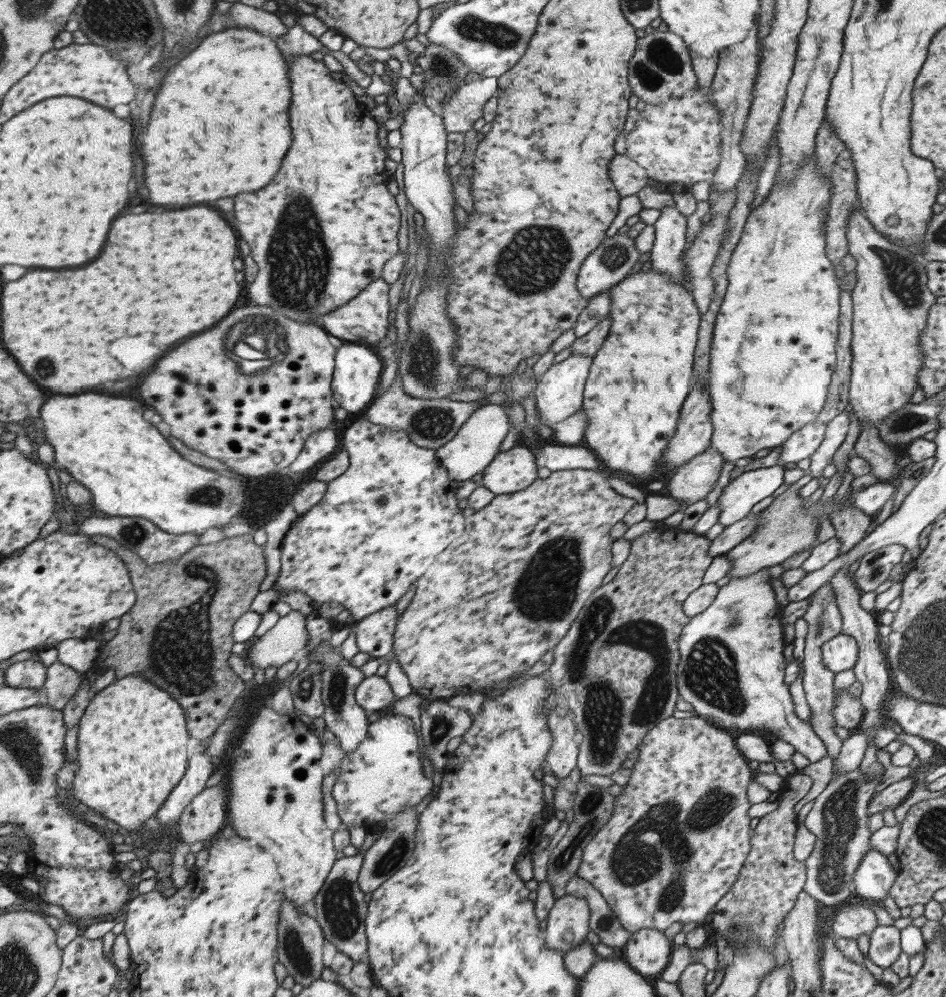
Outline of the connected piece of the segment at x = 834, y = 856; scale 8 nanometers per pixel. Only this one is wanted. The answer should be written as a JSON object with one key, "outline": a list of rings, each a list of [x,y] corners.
{"outline":[[[885,768],[876,769],[876,773],[847,770],[834,770],[833,778],[824,791],[814,800],[812,809],[806,816],[806,828],[816,836],[816,845],[812,855],[804,862],[806,882],[803,894],[814,898],[818,904],[834,906],[847,901],[853,894],[854,874],[862,858],[872,850],[872,833],[867,825],[869,801],[874,788],[880,783]]]}

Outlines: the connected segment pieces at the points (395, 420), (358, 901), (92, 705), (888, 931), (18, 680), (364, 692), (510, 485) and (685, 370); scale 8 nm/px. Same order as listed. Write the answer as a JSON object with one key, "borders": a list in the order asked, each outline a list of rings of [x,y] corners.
{"borders":[[[[397,374],[392,386],[382,396],[376,396],[369,404],[366,416],[372,424],[408,433],[411,441],[418,444],[420,448],[437,450],[456,436],[478,405],[479,400],[476,402],[452,402],[448,399],[416,399],[414,396],[408,396],[408,394],[404,394],[400,374]]],[[[357,854],[336,860],[326,882],[316,894],[316,920],[323,930],[323,935],[330,940],[337,950],[349,956],[356,962],[368,960],[368,939],[365,931],[365,920],[368,903],[364,900],[365,894],[359,887],[359,875],[364,855]]],[[[142,675],[114,681],[90,698],[77,733],[78,770],[73,794],[88,808],[126,830],[136,830],[158,812],[188,766],[184,708]]],[[[878,925],[870,934],[870,960],[888,969],[901,953],[901,930],[894,926]]],[[[32,659],[16,662],[5,671],[5,684],[18,688],[37,688],[41,690],[46,680],[47,667]]],[[[379,675],[368,676],[356,687],[355,701],[372,716],[387,711],[396,701],[392,687]]],[[[517,443],[508,451],[500,451],[483,470],[483,486],[495,496],[520,492],[534,482],[537,470],[529,447]]],[[[640,269],[613,286],[611,290],[611,307],[607,316],[611,318],[611,325],[602,346],[598,349],[594,360],[592,360],[592,368],[590,368],[583,392],[583,410],[584,413],[588,414],[588,428],[586,428],[584,438],[586,438],[588,448],[594,451],[594,454],[605,467],[608,467],[616,474],[626,477],[632,484],[639,484],[644,481],[645,484],[648,484],[652,480],[658,479],[659,464],[663,459],[661,454],[667,451],[668,441],[674,436],[674,432],[678,428],[683,402],[690,394],[701,314],[692,293],[686,287],[675,283],[668,275],[661,275],[654,269]]]]}

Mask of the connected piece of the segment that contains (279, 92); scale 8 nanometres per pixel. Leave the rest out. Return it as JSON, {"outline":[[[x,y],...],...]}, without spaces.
{"outline":[[[236,26],[211,33],[188,56],[184,56],[164,78],[164,84],[160,86],[160,90],[156,94],[156,102],[150,112],[150,122],[148,122],[146,134],[142,138],[142,154],[146,160],[146,186],[150,190],[150,196],[148,196],[150,202],[152,204],[172,204],[172,206],[190,206],[190,204],[214,202],[218,198],[236,196],[242,192],[254,192],[254,190],[264,188],[276,176],[276,172],[282,164],[282,158],[286,156],[288,146],[292,144],[290,122],[288,122],[288,112],[292,104],[289,72],[284,55],[276,47],[276,39],[252,27]]]}

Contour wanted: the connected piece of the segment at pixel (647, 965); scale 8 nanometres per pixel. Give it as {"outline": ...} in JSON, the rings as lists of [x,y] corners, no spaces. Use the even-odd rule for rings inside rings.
{"outline":[[[643,928],[634,932],[625,944],[624,956],[628,966],[637,974],[654,980],[668,967],[672,949],[672,941],[664,932]]]}

